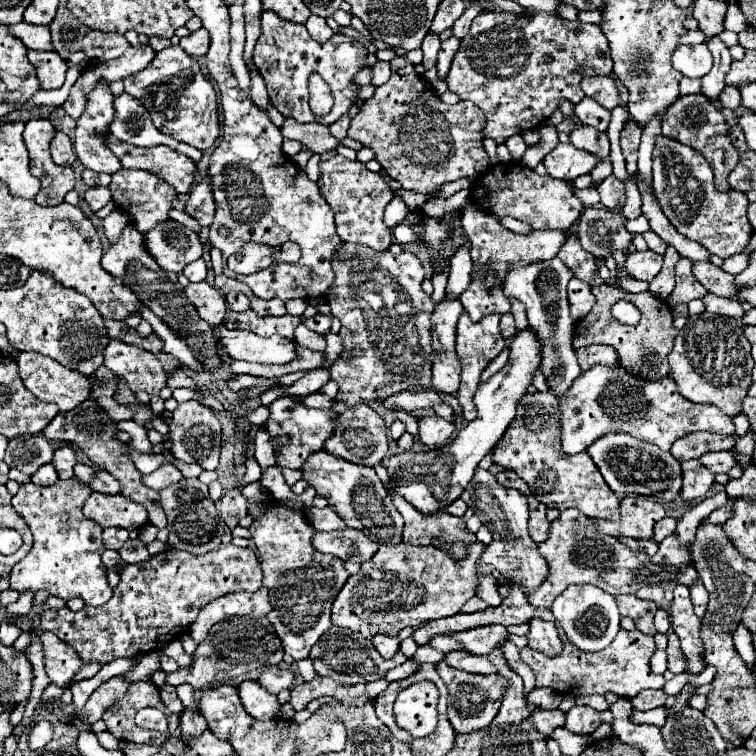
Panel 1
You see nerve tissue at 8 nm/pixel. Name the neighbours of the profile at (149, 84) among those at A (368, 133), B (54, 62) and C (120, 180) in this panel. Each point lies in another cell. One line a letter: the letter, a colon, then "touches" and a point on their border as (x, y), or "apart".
A: apart
B: apart
C: apart

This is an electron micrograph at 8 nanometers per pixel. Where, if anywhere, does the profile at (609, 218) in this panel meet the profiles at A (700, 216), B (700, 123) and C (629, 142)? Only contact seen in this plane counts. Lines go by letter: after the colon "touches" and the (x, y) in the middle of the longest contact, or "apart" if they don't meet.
A: apart
B: apart
C: apart

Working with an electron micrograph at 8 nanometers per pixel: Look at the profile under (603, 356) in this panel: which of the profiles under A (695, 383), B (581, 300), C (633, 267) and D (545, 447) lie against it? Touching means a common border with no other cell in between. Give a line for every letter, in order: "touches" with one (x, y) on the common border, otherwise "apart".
A: apart
B: apart
C: apart
D: apart

